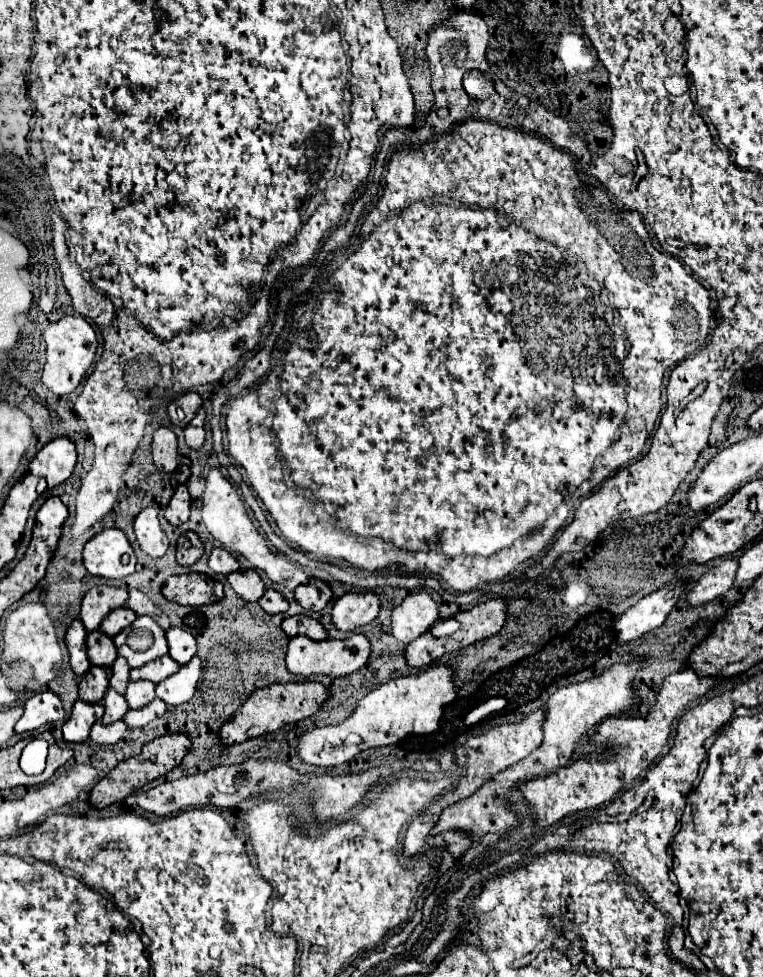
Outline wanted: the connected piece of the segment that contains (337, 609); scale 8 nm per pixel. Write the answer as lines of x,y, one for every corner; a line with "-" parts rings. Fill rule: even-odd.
346,592
332,608
332,622
338,630
354,630
372,622
380,612
380,598
374,592

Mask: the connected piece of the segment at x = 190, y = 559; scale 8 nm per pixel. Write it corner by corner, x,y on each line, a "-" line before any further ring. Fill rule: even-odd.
188,530
188,532
180,534
178,546
176,546
176,560
180,566
192,566
194,562
198,562
202,558
202,554
204,554
204,546
196,532

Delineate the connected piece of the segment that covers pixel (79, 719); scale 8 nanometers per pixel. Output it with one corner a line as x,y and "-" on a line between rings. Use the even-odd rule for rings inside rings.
78,700
72,708
70,720
66,720
62,732
64,732
64,740
68,742
86,742
90,736
90,728
96,720
100,720
104,714
104,706
102,704
86,704
82,700

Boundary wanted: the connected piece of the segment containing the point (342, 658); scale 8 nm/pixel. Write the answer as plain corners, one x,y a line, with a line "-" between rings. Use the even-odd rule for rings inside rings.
352,634
346,640
310,640
306,636
290,638
288,652
286,652
286,666
292,674
300,676
314,676
314,674
332,674
332,676
346,676
368,662
370,656
370,640
366,634

